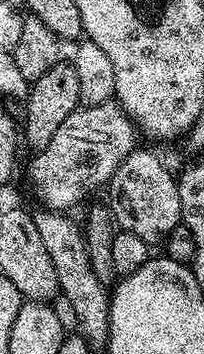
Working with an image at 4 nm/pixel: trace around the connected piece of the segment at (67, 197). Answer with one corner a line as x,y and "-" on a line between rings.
118,102
102,103
96,107
80,106
73,113
69,113
69,117
65,117
65,125
57,129
57,133
53,133
49,145
45,145
45,149
38,152
31,163
31,179
47,206
44,208
51,213
70,212
70,207
77,206
90,191
97,190
102,183
110,184
121,161
125,161
125,157
129,157
129,153
136,150
135,135
137,136
135,124

